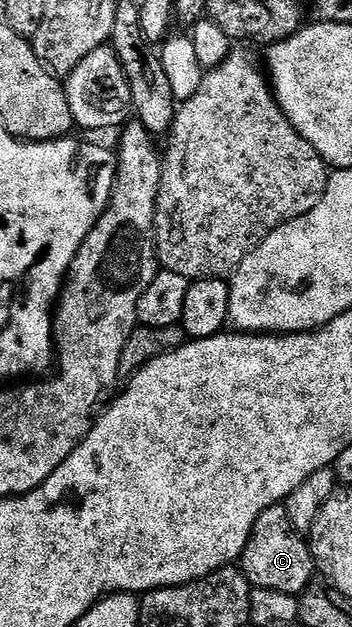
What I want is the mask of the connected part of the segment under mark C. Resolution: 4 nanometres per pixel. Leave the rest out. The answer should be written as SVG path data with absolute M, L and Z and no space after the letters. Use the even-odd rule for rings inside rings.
M283 505L266 509L246 541L246 549L240 554L238 566L253 587L278 589L278 593L290 593L299 597L314 582L316 562L312 560L309 540L290 521Z

